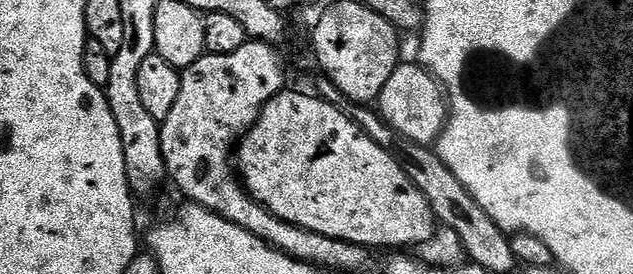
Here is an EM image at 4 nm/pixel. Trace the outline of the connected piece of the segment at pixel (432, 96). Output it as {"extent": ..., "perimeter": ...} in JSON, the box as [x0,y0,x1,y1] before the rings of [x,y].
{"extent":[375,62,449,144],"perimeter":[[[398,62],[395,73],[391,73],[387,85],[383,85],[383,93],[379,93],[375,110],[387,126],[403,133],[403,137],[416,143],[436,144],[449,117],[445,93],[437,78],[426,67],[421,66],[420,62],[405,62]]]}

